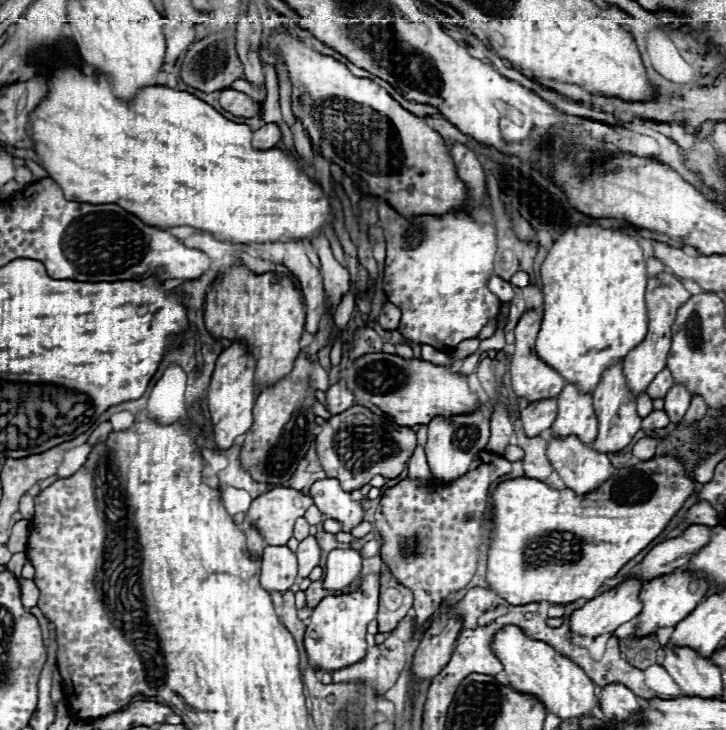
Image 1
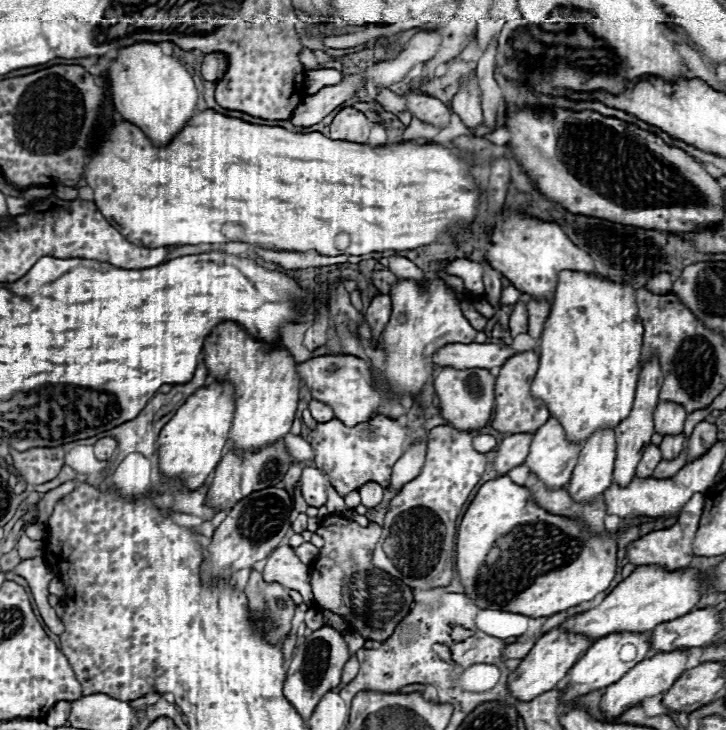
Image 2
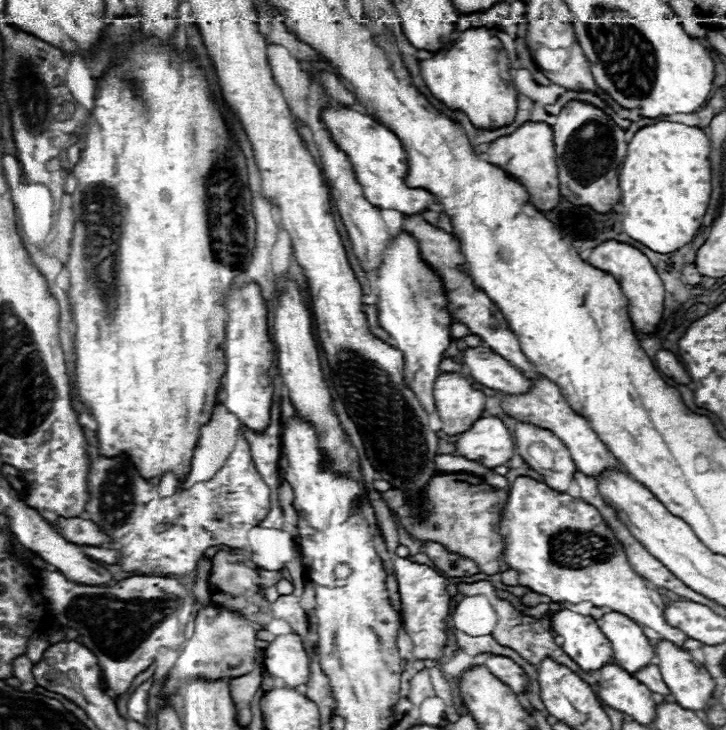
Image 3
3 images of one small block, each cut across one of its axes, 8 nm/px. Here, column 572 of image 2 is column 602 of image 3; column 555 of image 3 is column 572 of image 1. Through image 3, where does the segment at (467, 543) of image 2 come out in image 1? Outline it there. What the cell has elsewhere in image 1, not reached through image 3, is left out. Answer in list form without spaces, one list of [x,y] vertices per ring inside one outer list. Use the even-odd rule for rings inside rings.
[[[666,454],[666,456],[654,456],[650,460],[644,460],[644,462],[638,462],[636,466],[626,466],[626,468],[620,468],[616,472],[616,476],[608,478],[606,482],[602,482],[596,490],[588,492],[588,494],[574,494],[570,488],[564,488],[564,490],[556,490],[556,488],[550,488],[546,486],[544,482],[536,480],[536,478],[526,478],[526,476],[520,476],[520,478],[512,478],[512,480],[506,480],[502,484],[498,484],[498,488],[494,490],[492,498],[494,498],[494,536],[492,536],[492,542],[488,546],[488,574],[486,574],[486,580],[490,584],[490,590],[494,590],[500,598],[508,600],[510,604],[530,604],[530,602],[542,602],[542,600],[548,600],[552,604],[568,604],[568,602],[574,602],[578,598],[584,598],[584,600],[590,600],[596,596],[596,590],[602,586],[604,580],[608,578],[614,578],[616,572],[628,562],[632,560],[640,550],[644,550],[668,524],[670,520],[676,516],[676,512],[684,506],[684,502],[690,498],[690,494],[694,492],[694,480],[688,476],[686,472],[686,466],[680,458],[672,456],[672,454]]]

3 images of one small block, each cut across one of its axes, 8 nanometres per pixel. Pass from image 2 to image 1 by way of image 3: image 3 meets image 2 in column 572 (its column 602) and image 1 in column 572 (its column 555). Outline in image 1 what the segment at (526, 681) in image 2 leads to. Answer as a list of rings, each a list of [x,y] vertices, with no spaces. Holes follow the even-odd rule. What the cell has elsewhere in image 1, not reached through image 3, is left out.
[[[626,578],[624,582],[620,582],[618,586],[614,586],[608,592],[602,592],[600,596],[588,600],[582,608],[574,610],[568,618],[570,630],[578,636],[602,636],[602,634],[612,634],[620,624],[632,620],[636,614],[640,614],[642,610],[642,602],[640,602],[640,590],[642,590],[642,582],[636,578]]]

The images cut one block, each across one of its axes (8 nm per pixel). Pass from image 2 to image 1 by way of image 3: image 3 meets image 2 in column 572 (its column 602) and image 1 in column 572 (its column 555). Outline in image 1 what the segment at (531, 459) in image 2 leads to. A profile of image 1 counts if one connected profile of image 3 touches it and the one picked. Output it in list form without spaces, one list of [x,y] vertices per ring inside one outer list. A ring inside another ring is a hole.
[[[568,384],[558,396],[558,416],[552,424],[554,436],[578,436],[584,444],[594,442],[598,434],[598,418],[592,408],[592,394],[584,394],[578,386]]]

